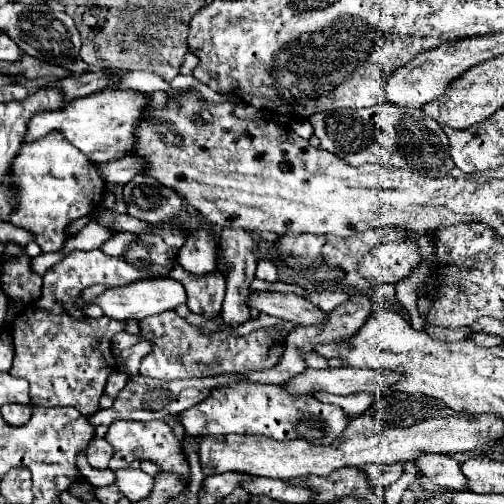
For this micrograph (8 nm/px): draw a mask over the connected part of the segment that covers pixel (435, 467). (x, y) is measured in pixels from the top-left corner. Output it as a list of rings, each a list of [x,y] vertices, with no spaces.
[[[421,454],[415,460],[419,472],[427,476],[433,484],[449,490],[465,490],[465,478],[461,474],[459,462],[447,454]]]

